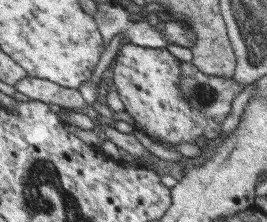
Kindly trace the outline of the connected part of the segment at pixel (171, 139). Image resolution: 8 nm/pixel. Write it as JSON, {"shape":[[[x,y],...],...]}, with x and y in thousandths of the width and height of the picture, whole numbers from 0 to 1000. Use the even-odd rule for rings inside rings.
{"shape":[[[461,198],[423,266],[419,369],[442,441],[539,604],[584,622],[622,667],[678,640],[738,649],[779,554],[764,514],[734,491],[697,428],[674,423],[667,365],[682,284],[618,216],[539,216],[506,198]]]}

